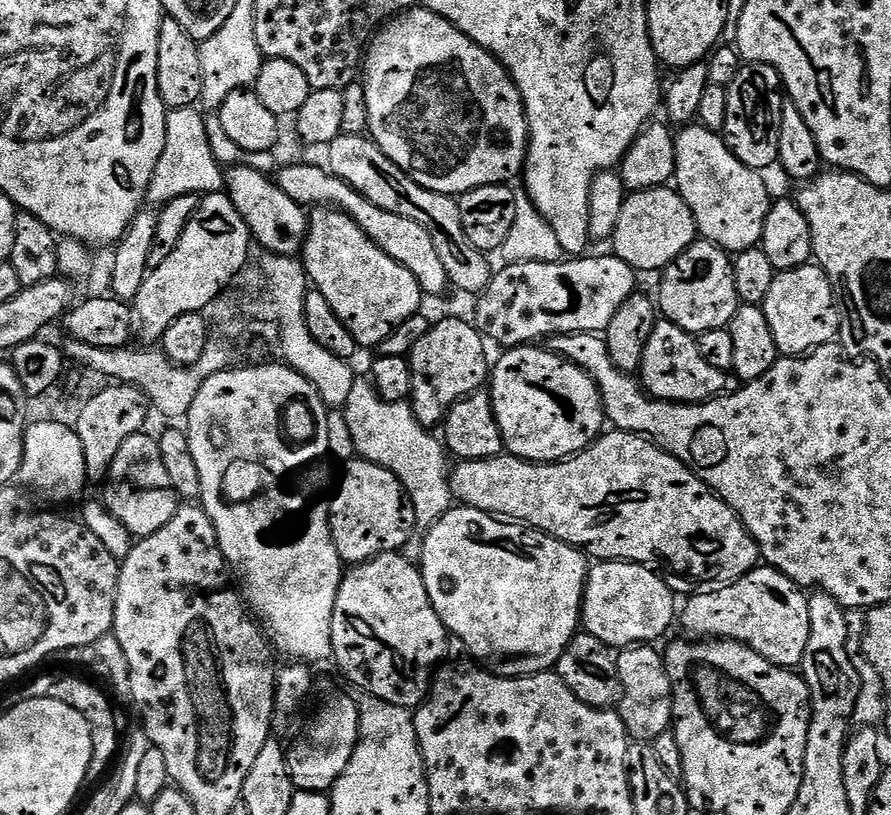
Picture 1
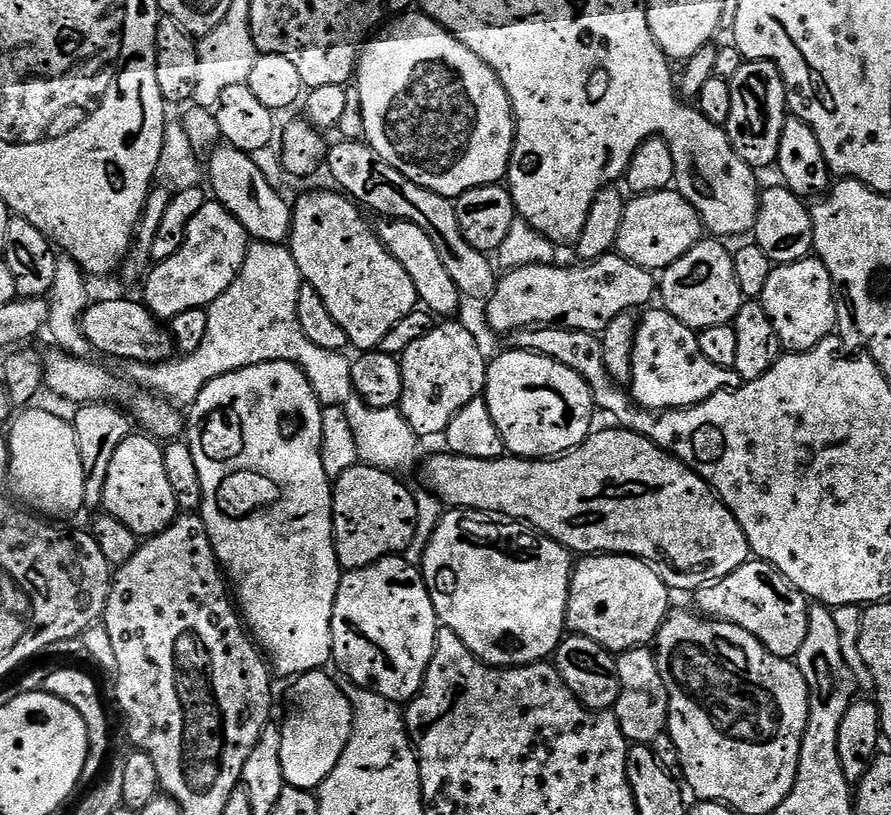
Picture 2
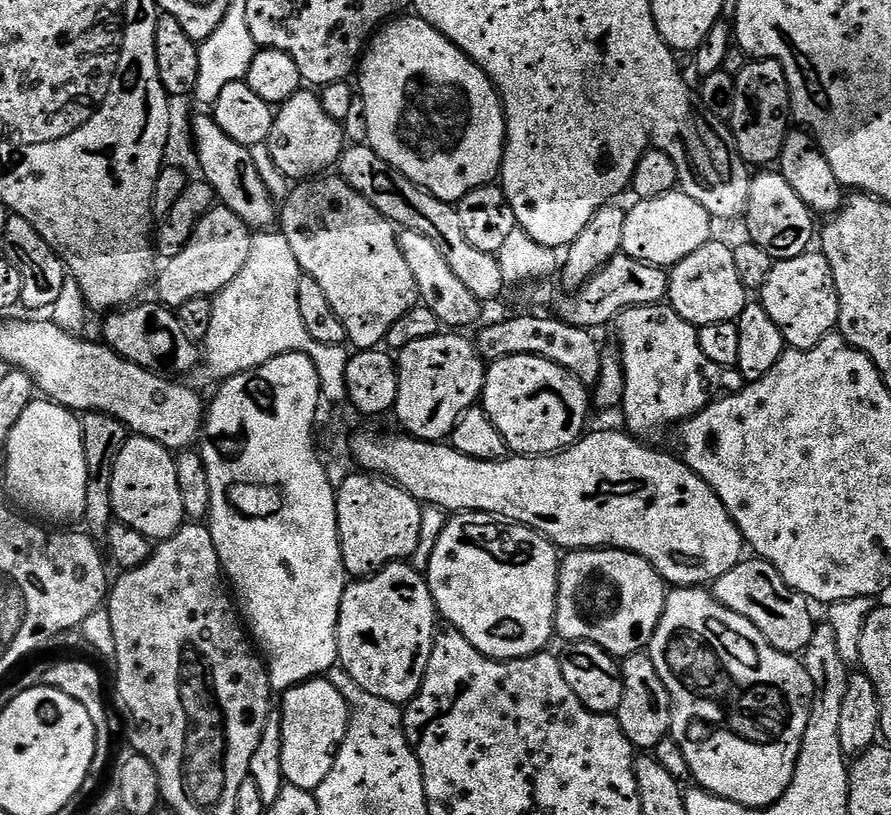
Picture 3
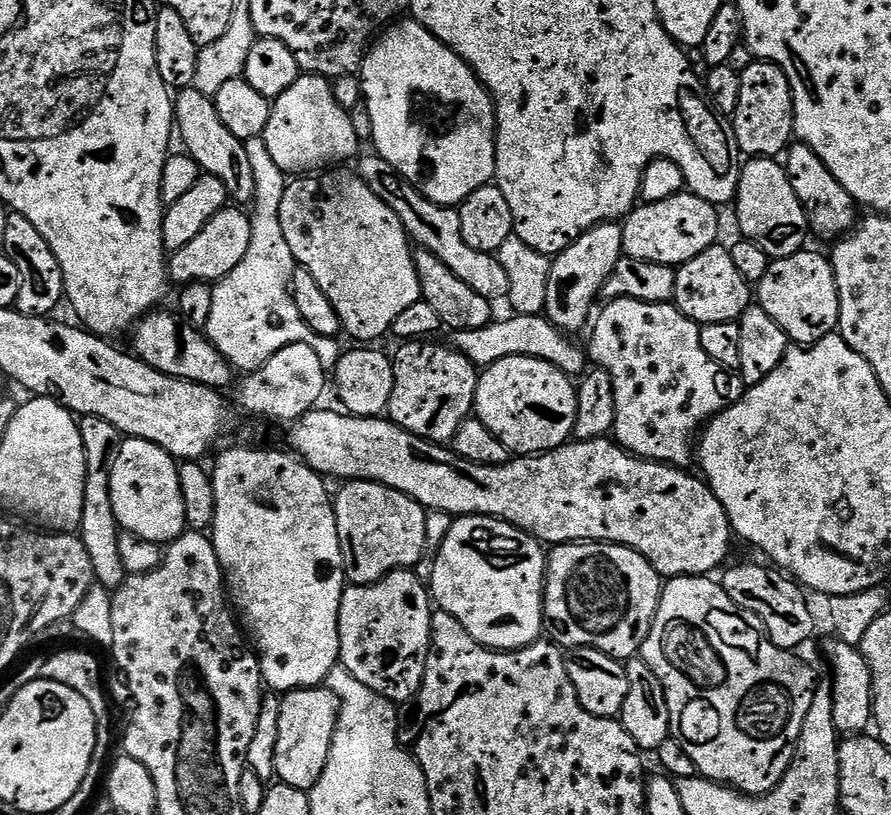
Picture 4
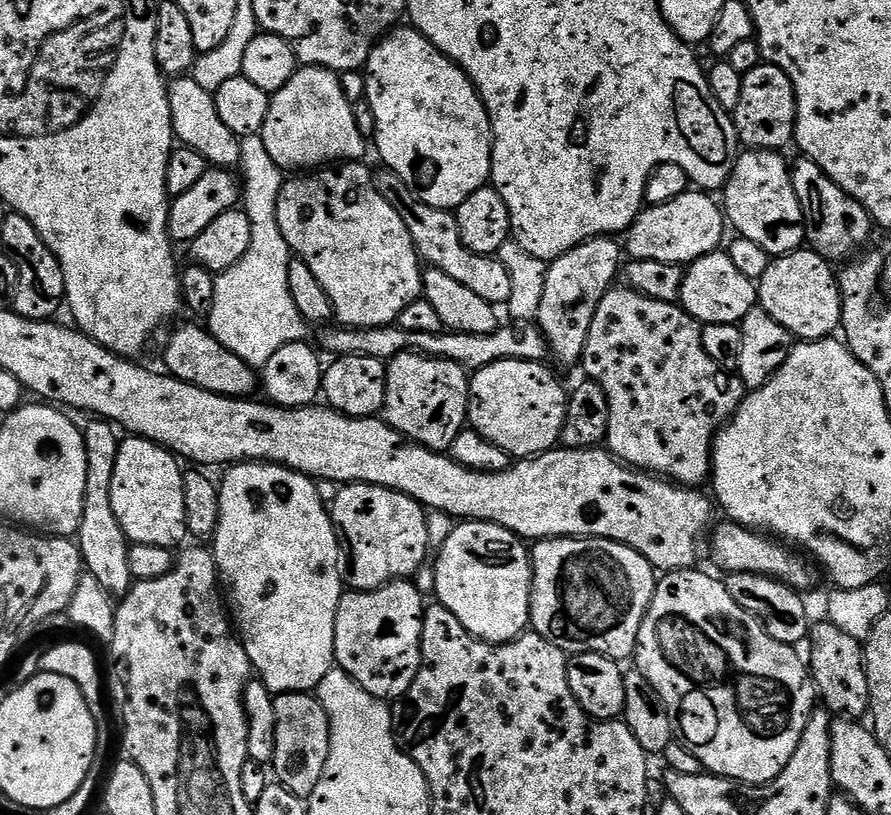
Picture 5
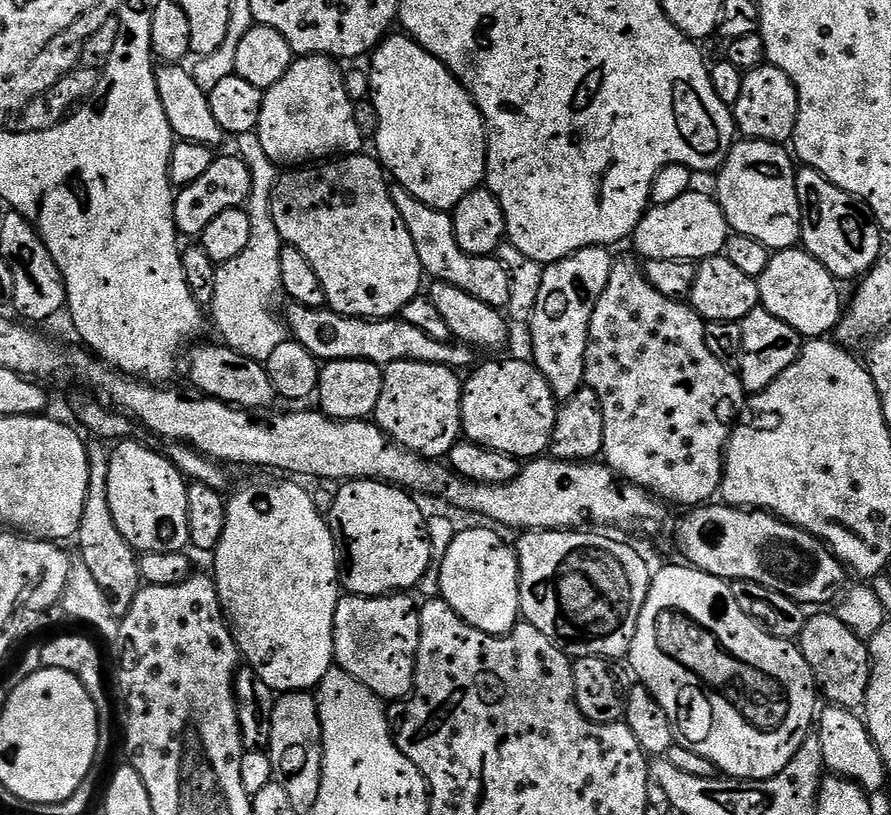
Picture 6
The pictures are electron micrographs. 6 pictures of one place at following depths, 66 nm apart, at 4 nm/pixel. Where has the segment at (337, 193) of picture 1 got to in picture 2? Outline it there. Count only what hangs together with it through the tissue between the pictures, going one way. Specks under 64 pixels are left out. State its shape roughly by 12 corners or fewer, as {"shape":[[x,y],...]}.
{"shape":[[414,222],[378,228],[388,253],[410,274],[419,303],[455,317],[462,297],[438,246]]}

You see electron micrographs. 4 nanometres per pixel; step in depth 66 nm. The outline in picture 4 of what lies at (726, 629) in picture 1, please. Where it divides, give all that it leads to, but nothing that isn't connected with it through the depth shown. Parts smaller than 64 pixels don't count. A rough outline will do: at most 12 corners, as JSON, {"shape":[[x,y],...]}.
{"shape":[[736,564],[726,594],[779,648],[816,624],[805,589],[775,567]]}

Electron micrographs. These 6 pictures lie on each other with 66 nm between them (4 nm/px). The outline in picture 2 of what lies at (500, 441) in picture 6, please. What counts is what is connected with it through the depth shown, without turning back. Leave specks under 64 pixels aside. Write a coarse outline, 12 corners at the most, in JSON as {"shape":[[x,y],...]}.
{"shape":[[507,350],[486,399],[511,455],[547,460],[593,431],[570,366]]}

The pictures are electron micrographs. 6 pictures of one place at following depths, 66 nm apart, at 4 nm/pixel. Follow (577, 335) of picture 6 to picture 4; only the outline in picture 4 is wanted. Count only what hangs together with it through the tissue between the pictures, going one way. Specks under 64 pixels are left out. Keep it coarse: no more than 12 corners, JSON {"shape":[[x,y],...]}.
{"shape":[[595,224],[552,260],[543,315],[585,331],[623,255]]}

